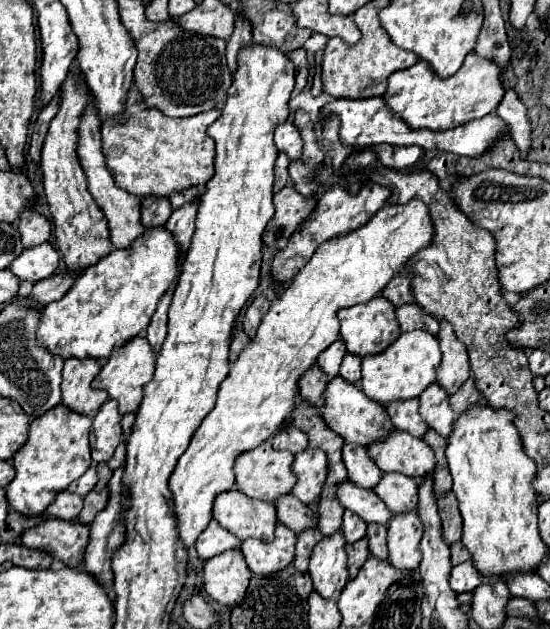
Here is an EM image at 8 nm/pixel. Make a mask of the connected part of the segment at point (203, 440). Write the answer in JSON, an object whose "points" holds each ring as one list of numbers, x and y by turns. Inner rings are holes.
{"points":[[411,199,403,205,383,205,365,225,361,225,355,231,349,231,345,235,337,235,331,241,323,243,311,261,295,275,291,285,271,303,271,309,265,313,257,335,249,341,249,345,241,351,239,359,233,363,229,375,219,385,217,403,211,409,211,413,203,419,199,429,193,433,191,443,187,451,179,457,175,471,169,477,169,489,173,493,173,507,177,521,179,539,189,549,195,545,199,533,207,527,211,521,211,507,215,495,219,491,233,489,235,473,233,473,233,461,235,455,255,449,263,441,267,441,287,419,291,407,295,405,297,395,297,379,315,363,317,355,329,347,339,337,339,325,337,325,337,311,341,307,351,307,357,303,365,303,367,299,373,299,383,291,383,287,401,271,405,269,407,261,427,247,433,241,433,221,429,215,429,209,421,199]]}

